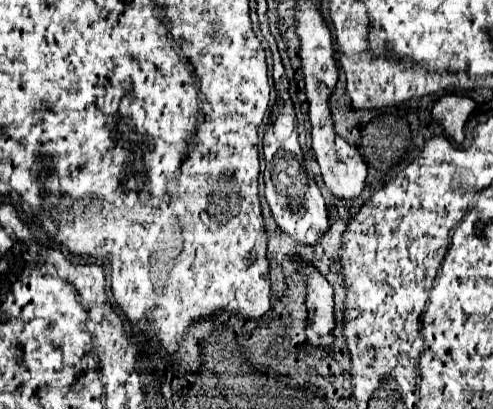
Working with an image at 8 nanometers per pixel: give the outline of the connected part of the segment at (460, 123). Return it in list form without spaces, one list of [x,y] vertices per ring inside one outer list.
[[[446,95],[446,97],[438,99],[438,103],[432,109],[432,115],[442,125],[444,133],[452,141],[462,143],[462,139],[464,139],[464,125],[470,119],[474,107],[476,107],[476,103],[470,97]]]

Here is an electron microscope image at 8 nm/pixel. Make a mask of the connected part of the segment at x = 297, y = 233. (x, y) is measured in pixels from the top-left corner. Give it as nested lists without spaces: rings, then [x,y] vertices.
[[[264,133],[264,183],[266,183],[266,201],[272,209],[272,215],[278,227],[296,239],[302,245],[314,245],[328,229],[328,213],[324,197],[314,181],[314,175],[304,169],[302,149],[298,145],[298,133],[292,133],[290,139],[278,141],[274,133]]]

